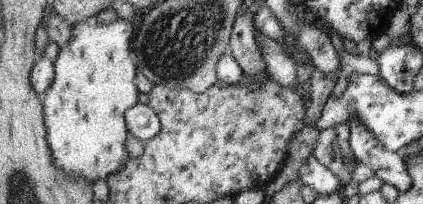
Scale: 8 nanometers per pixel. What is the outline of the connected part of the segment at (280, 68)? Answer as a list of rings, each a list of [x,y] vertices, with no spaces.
[[[261,35],[264,49],[261,50],[266,61],[268,73],[282,87],[292,88],[298,81],[296,77],[296,64],[289,55],[285,55],[287,48],[271,38]]]

